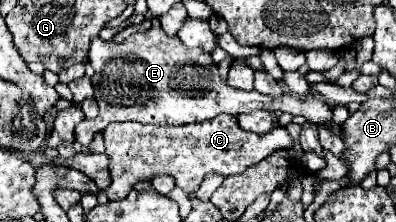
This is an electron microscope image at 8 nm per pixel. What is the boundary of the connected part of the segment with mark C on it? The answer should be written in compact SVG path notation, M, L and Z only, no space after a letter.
M216 116L188 126L152 126L138 122L112 122L104 128L106 154L110 156L112 184L106 188L108 200L124 200L136 182L152 180L152 176L168 174L184 192L196 192L206 174L218 172L222 176L242 174L248 166L258 164L274 150L292 148L292 138L286 128L276 126L266 136L240 130L236 116Z

